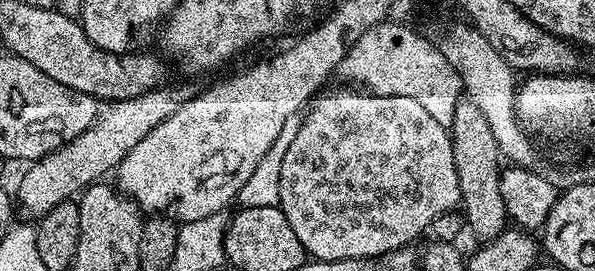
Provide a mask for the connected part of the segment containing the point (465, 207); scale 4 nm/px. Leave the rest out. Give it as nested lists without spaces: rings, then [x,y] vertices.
[[[461,99],[457,103],[457,111],[453,111],[453,123],[449,132],[453,147],[453,163],[457,167],[457,179],[463,196],[461,212],[465,218],[466,228],[470,232],[471,229],[475,232],[476,242],[492,241],[509,225],[509,218],[505,211],[505,199],[501,199],[501,183],[499,182],[501,154],[497,147],[497,139],[493,137],[493,130],[489,127],[489,122],[485,119],[481,107],[477,107],[477,103],[470,99]]]

